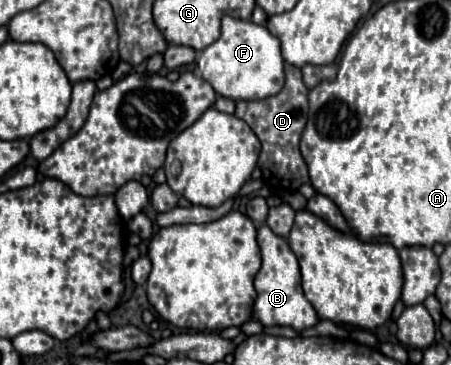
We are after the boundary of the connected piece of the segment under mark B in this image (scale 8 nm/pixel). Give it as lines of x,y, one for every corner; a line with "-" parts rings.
261,225
261,227
257,227
257,243
261,249
263,267
259,269
259,273
255,277
257,299
253,303
251,319
259,321
265,327
287,325
297,331
305,331
309,327
315,327
321,319
319,319
319,315
315,315
315,309
311,307
311,303
303,297
299,263
297,263
297,257
293,255
293,251
289,249
287,241
283,237
275,235
267,225

